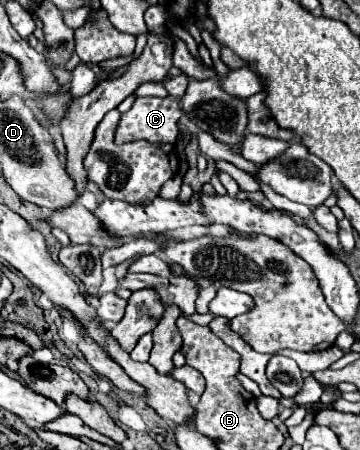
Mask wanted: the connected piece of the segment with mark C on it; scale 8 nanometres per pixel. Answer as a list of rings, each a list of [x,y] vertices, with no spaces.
[[[137,98],[129,112],[121,116],[117,144],[131,140],[175,142],[179,136],[177,120],[183,116],[177,98]]]

